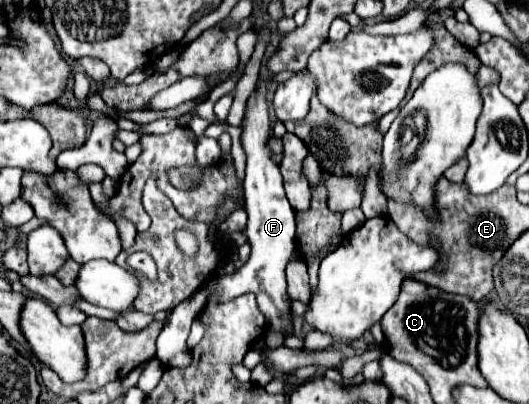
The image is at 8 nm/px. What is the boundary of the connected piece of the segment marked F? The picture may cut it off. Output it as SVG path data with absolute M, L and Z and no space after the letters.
M261 72L261 78L247 98L241 146L247 156L245 168L245 212L249 216L245 236L251 244L251 256L235 274L217 276L215 286L207 296L207 304L217 298L217 304L225 304L245 292L257 294L257 302L261 312L267 318L271 330L285 334L285 318L287 318L287 282L285 282L285 266L295 248L295 210L291 208L285 190L283 178L279 172L279 164L273 160L273 150L269 146L271 140L271 120L269 120L269 104L267 104L269 78Z

